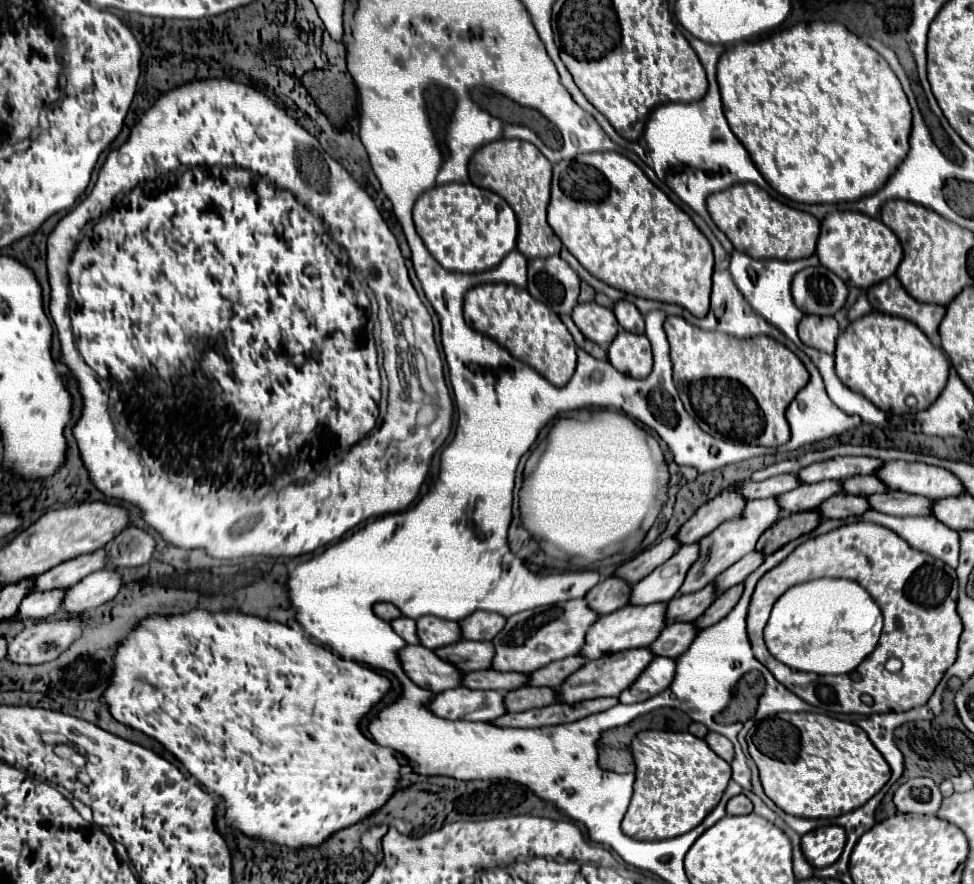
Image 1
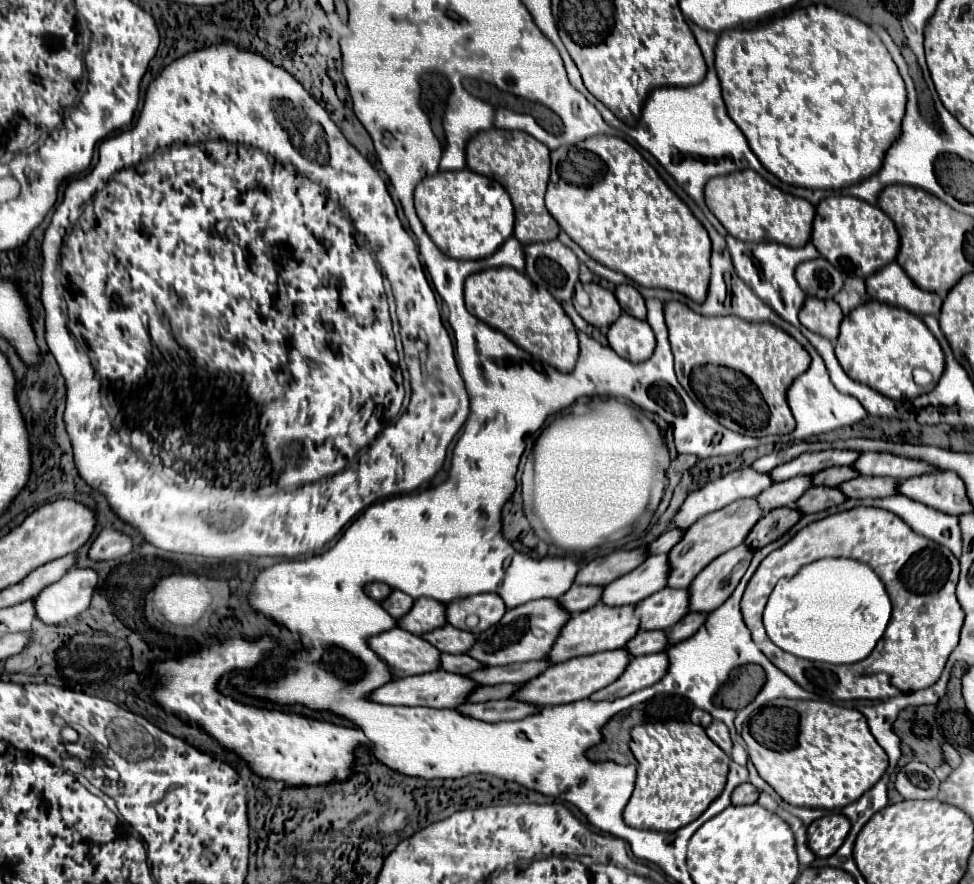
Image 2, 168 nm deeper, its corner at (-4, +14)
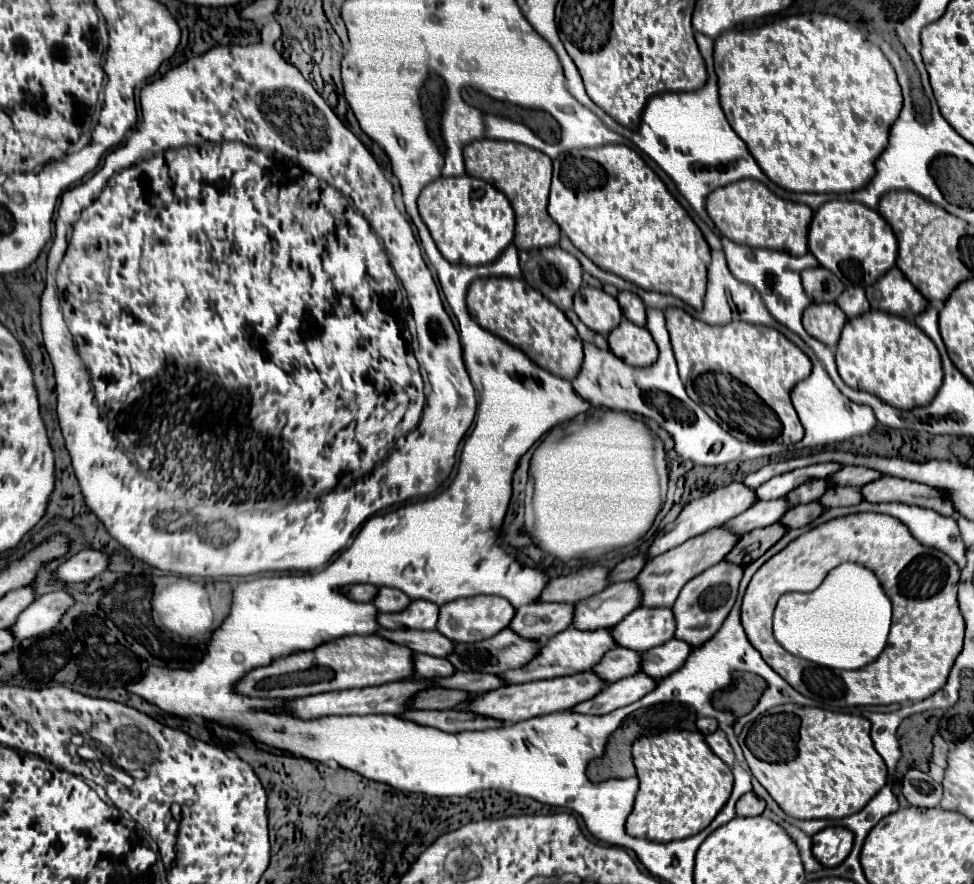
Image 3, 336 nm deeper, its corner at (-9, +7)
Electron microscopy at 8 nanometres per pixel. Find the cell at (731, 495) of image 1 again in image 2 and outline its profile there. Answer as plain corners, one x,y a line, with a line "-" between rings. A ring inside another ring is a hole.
669,529
669,531
665,531
659,539
655,539
653,543
649,543
649,545
645,547
645,551
647,551
647,555
669,553
669,549
671,549
675,543
679,543
681,537
683,537
683,531
681,531
681,529

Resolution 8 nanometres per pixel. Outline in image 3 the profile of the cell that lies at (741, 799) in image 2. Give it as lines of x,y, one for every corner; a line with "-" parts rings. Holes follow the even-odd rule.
748,792
744,794
738,802
736,802
736,814
738,816
758,816
762,814
766,808
764,800
758,798
754,792

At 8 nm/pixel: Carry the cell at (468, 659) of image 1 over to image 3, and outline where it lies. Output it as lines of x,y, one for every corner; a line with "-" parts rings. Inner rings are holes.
380,630
378,632
380,636
388,638
388,640
394,640
398,644
408,644
414,652
420,652
420,654
430,654
430,656
440,656
440,658
446,658
448,654
446,652
454,652
454,642
448,640
444,634
440,632
388,632
388,630

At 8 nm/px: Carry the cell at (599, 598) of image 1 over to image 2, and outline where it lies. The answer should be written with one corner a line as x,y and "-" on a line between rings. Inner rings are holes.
573,585
557,601
569,613
581,613
581,611
597,605
599,599
601,599
601,593
603,593
601,587
593,587
593,585

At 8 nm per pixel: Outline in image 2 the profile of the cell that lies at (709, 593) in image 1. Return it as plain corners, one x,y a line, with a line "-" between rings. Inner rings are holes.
661,589
645,601
635,605
639,615
639,629
669,629
689,611
689,593
687,589

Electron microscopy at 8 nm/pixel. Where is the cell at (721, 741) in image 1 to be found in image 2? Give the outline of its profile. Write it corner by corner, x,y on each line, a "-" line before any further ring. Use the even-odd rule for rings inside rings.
713,721
713,723
705,729
705,733
707,733
707,735
709,735
709,739
711,739
715,745
719,745
725,753
729,753
729,751
731,751
729,729
725,727
725,723
721,723
721,721

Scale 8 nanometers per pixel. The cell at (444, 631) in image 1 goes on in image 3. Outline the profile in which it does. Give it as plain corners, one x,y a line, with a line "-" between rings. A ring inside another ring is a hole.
414,600
406,612
378,614
378,624
386,630
436,630
440,608
428,600

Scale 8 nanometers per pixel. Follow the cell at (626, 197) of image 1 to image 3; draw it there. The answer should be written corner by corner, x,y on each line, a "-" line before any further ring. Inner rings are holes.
608,144
560,154
560,158
554,160
548,214
560,226
562,234
568,236
570,242
600,268
606,268
644,290
678,296
696,310
704,308
710,246
688,212
632,148

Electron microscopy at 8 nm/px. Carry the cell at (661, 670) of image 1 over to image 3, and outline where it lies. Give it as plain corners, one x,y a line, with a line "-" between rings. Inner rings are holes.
640,670
632,676
626,676
618,682
608,684
598,696
578,704
572,710
582,712
582,714
608,714
616,708
622,708
622,706
628,706
628,704
640,700
642,696
652,692
656,688
656,684
658,682
652,676
648,676
646,672

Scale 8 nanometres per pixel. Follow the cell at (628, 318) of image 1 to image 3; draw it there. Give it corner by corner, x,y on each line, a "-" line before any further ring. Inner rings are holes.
620,292
618,294
618,304
622,308
624,318
628,318
630,322
638,324
638,326
646,326
646,306
640,300
638,294
632,292

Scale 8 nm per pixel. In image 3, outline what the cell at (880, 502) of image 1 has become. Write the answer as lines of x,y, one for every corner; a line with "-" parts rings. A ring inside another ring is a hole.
830,486
826,494
820,498
822,506
834,508
834,506
854,506
864,502
864,496
854,486

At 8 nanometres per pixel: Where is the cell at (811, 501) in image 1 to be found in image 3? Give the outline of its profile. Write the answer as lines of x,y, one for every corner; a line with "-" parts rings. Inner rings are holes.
786,498
768,500
768,502
758,500
756,504
752,504
740,516
736,516
734,520
728,520
726,526
742,536
742,534
752,532
756,528
764,528
764,526
770,526
770,524
778,522
786,514
786,510
788,510
788,500

